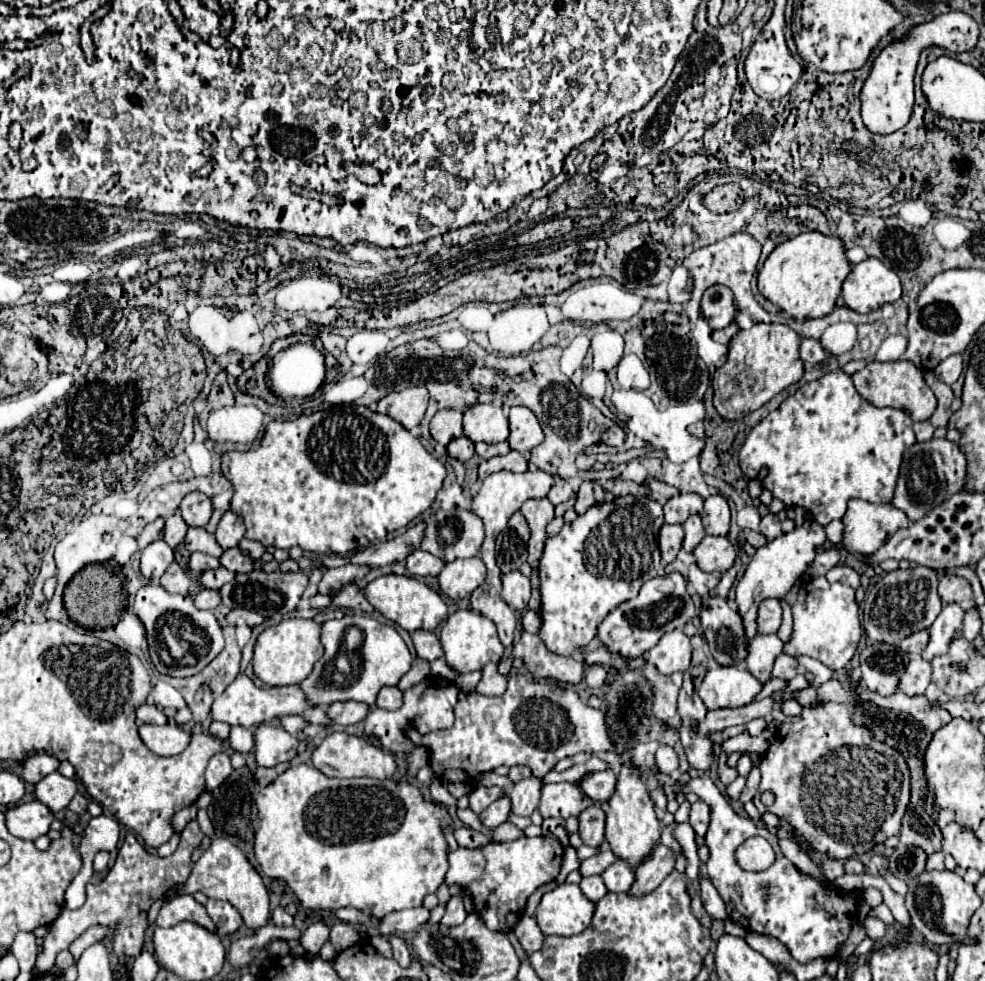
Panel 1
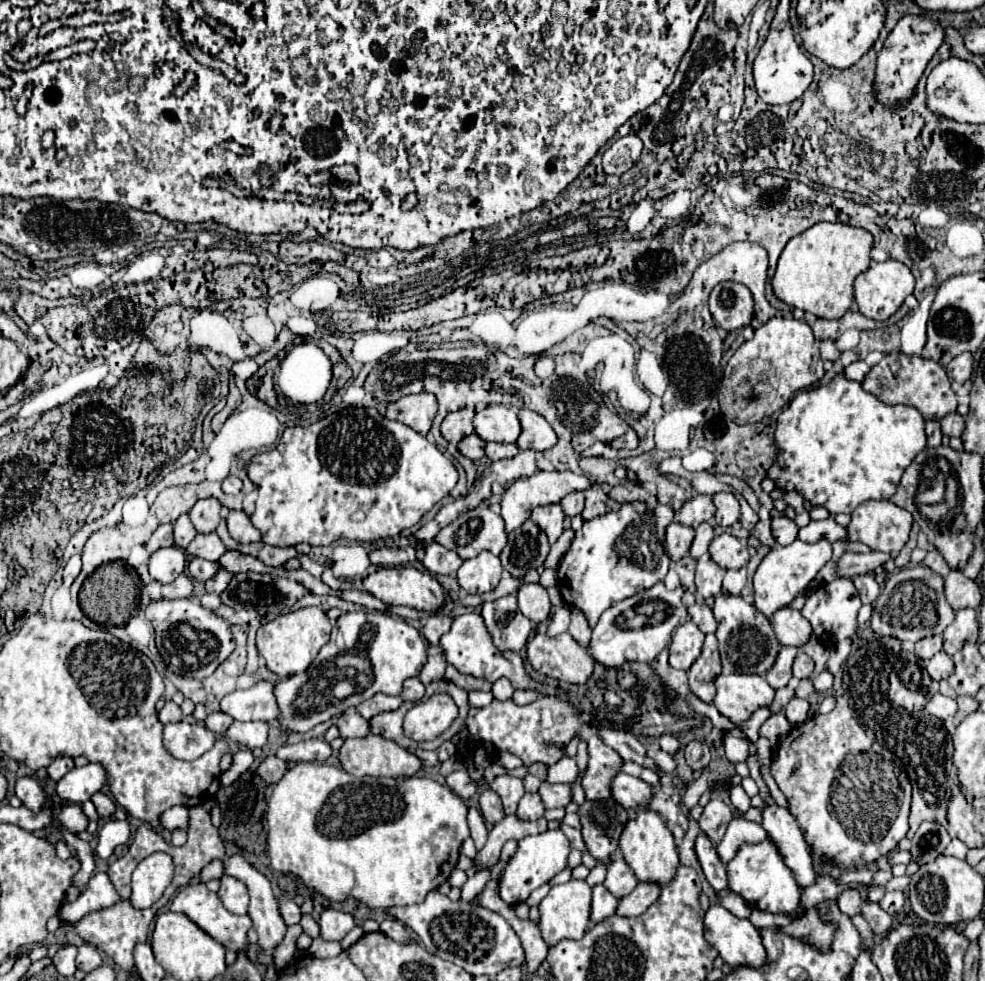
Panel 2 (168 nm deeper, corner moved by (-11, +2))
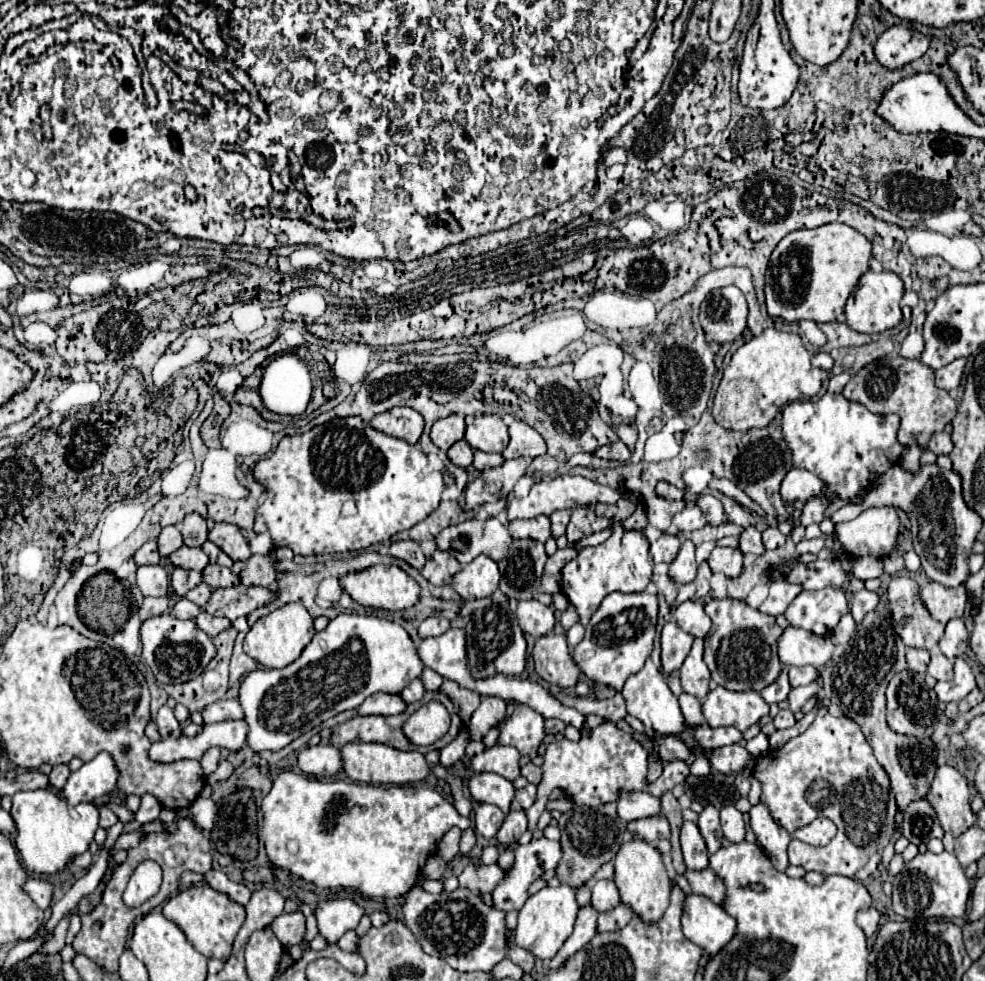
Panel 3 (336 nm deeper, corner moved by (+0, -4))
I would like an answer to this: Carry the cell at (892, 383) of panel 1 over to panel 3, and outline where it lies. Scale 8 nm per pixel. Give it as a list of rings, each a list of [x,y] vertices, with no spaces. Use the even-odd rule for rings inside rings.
[[[896,356],[896,362],[870,362],[866,364],[844,388],[842,396],[850,402],[860,402],[874,414],[898,414],[900,428],[898,440],[904,446],[916,444],[926,448],[932,434],[942,432],[948,422],[956,416],[956,400],[950,398],[946,390],[936,388],[934,384],[934,370],[922,364],[920,360],[908,360]]]

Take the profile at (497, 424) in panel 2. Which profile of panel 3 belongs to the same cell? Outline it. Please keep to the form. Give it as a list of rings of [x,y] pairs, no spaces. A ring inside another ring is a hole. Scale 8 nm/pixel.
[[[476,414],[466,426],[464,438],[474,450],[502,452],[508,444],[508,428],[498,414]]]

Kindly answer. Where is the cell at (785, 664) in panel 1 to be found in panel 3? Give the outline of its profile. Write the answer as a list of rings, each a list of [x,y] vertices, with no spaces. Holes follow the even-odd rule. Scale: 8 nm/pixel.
[[[792,666],[790,668],[790,684],[796,686],[806,686],[818,678],[818,670],[814,666]]]

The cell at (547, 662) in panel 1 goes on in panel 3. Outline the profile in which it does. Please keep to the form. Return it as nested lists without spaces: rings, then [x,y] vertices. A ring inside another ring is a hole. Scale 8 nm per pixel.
[[[546,634],[538,638],[532,658],[536,662],[538,676],[548,684],[556,684],[560,688],[576,686],[580,670],[570,658],[564,634]]]

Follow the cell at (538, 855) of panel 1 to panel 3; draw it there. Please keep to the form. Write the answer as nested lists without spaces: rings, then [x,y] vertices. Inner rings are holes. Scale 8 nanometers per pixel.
[[[548,838],[530,840],[526,846],[516,846],[516,862],[506,878],[492,890],[496,910],[520,910],[528,900],[528,886],[542,872],[554,870],[562,858],[560,844]]]

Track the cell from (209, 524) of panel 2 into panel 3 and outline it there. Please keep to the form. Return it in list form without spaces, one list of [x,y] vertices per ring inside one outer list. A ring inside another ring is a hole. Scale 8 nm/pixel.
[[[188,514],[180,524],[180,532],[186,546],[202,546],[208,538],[206,520],[200,514]]]

